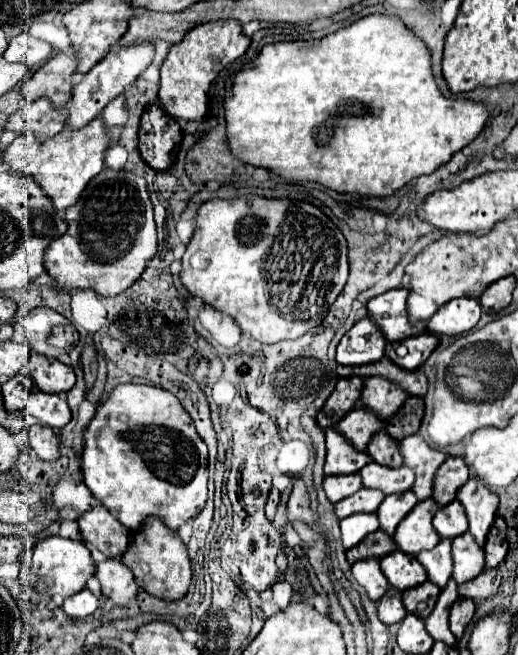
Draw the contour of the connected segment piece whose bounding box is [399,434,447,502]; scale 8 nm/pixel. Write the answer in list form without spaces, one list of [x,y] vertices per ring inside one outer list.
[[[419,434],[403,438],[401,446],[401,456],[407,468],[415,470],[415,484],[413,484],[413,494],[417,500],[431,498],[433,492],[433,476],[437,468],[445,462],[445,454],[439,450],[433,450]]]

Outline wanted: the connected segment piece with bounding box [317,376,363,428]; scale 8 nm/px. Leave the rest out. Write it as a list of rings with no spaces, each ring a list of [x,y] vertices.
[[[353,376],[353,378],[339,378],[333,394],[327,398],[325,406],[317,414],[317,424],[321,428],[331,428],[335,426],[349,410],[355,408],[359,396],[363,390],[363,380]]]

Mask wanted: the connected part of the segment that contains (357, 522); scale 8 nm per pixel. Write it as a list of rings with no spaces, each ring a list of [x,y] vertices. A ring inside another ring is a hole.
[[[353,514],[349,518],[341,520],[341,538],[343,548],[349,550],[357,546],[367,534],[373,534],[379,528],[375,514]]]

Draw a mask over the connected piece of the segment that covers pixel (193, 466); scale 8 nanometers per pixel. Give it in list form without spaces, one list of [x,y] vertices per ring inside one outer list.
[[[117,384],[105,400],[97,404],[95,418],[85,430],[85,444],[81,452],[83,482],[91,494],[103,504],[83,512],[77,520],[83,542],[97,546],[107,558],[119,558],[129,544],[129,534],[141,526],[149,514],[161,516],[161,520],[177,530],[183,522],[197,516],[207,500],[207,446],[201,442],[187,410],[177,398],[163,388],[147,384]]]

